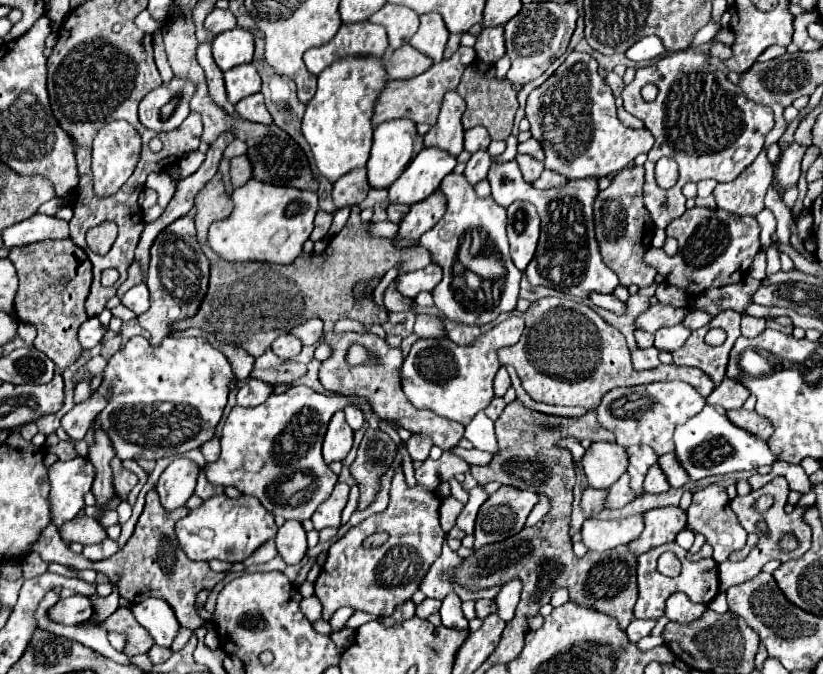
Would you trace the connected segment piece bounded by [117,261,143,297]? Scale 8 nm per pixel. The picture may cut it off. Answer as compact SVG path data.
M135 261L131 267L129 267L129 277L127 277L127 281L119 287L119 297L123 297L133 285L137 285L137 283L141 283L143 281L143 271L141 271L141 265L139 265L139 261Z

